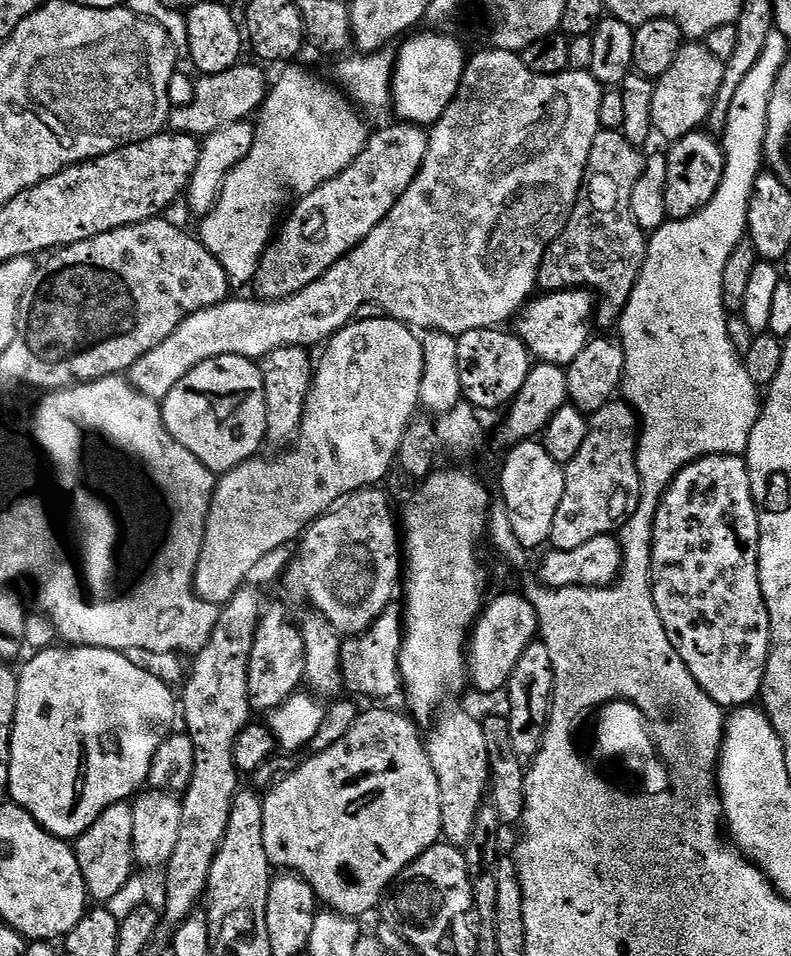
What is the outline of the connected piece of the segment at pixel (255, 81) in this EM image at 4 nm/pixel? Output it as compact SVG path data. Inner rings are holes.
M241 62L222 74L201 75L195 81L193 100L173 111L170 117L171 131L185 136L205 138L228 124L247 121L264 103L269 89L270 80L264 77L263 70L247 62Z

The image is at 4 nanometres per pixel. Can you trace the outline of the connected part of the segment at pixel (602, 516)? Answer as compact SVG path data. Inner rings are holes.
M583 437L572 461L565 465L562 502L555 511L549 543L555 551L569 552L596 537L617 531L629 517L633 506L639 503L640 476L632 472L596 472L596 460L602 460L604 446ZM588 464L588 468L584 468Z

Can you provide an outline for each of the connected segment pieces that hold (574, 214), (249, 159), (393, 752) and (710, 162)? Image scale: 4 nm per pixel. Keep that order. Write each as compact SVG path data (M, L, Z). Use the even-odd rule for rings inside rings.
M601 130L594 138L594 142L590 146L590 158L588 159L588 165L584 171L584 183L580 185L579 192L576 193L576 202L572 205L572 211L568 213L568 218L564 222L564 229L558 234L558 238L553 240L548 245L544 259L539 261L538 268L540 268L540 284L544 287L543 291L548 294L564 294L569 290L587 290L598 297L598 307L594 312L595 323L600 323L602 327L608 328L617 323L620 318L621 312L628 305L628 299L630 294L634 290L636 285L636 279L640 277L640 271L644 265L644 259L648 253L649 237L646 232L640 228L638 222L635 220L635 216L631 210L631 192L634 190L635 184L638 182L640 176L644 172L645 157L640 157L641 149L631 144L629 140L624 136L623 131L620 130Z
M332 87L328 96L312 96L312 100L304 100L304 104L316 104L316 112L272 112L272 128L268 128L268 112L258 112L253 148L224 177L220 199L203 221L202 242L226 270L228 283L233 289L240 288L243 284L251 285L255 281L260 257L270 243L268 211L283 198L284 188L293 188L296 194L314 191L327 180L333 180L342 170L346 170L346 166L350 166L354 158L358 158L361 150L368 145L370 127L360 117L361 109L343 91ZM300 116L316 116L316 124L308 124L308 128L288 128L288 120L300 120Z
M376 708L373 712L361 711L356 718L356 725L344 735L341 740L334 742L325 752L309 755L308 761L297 772L292 772L281 784L272 788L269 796L263 797L264 801L264 824L262 836L264 838L264 850L268 855L269 865L280 867L289 873L300 876L312 888L317 901L325 909L337 912L340 916L349 918L361 918L368 911L379 905L380 899L387 892L389 886L410 866L427 848L432 848L441 839L444 826L444 808L442 807L442 781L436 777L436 771L432 768L432 761L428 758L422 736L416 733L417 725L407 715L399 716L396 712L387 712L384 708Z
M704 130L691 132L675 141L667 149L668 177L664 190L664 210L671 219L682 220L693 216L696 212L715 198L720 189L726 169L726 152L718 143L715 144Z

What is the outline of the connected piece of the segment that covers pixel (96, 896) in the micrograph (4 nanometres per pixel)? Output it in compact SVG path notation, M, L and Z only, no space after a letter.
M116 803L108 807L99 818L77 837L74 844L74 862L82 874L83 887L96 902L106 902L131 879L130 868L134 863L132 844L133 812L129 803Z

